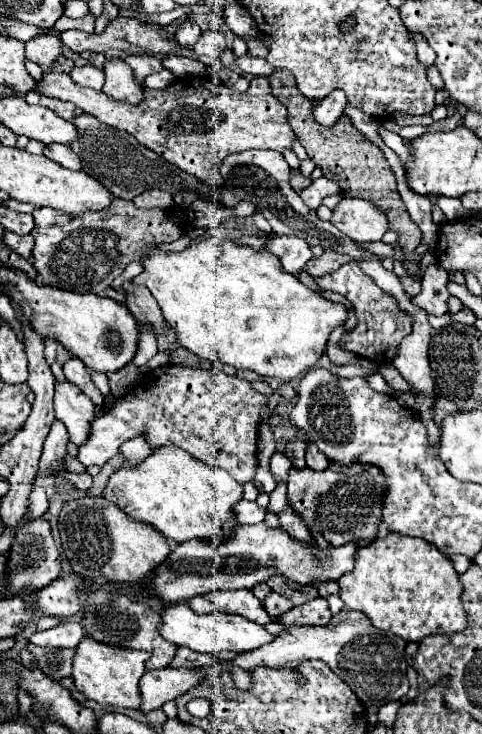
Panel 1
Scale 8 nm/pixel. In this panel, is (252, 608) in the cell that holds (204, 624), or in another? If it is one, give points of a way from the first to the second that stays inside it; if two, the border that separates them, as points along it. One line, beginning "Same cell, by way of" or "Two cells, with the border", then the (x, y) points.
Two cells, with the border (188, 602), (190, 609), (198, 615), (229, 613), (241, 615), (248, 619), (248, 621), (265, 626)

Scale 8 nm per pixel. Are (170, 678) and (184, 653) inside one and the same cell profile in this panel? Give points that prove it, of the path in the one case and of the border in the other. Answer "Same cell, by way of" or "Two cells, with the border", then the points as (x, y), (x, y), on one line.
Two cells, with the border (170, 664), (172, 667), (175, 668), (183, 667), (193, 669), (205, 667), (214, 663)

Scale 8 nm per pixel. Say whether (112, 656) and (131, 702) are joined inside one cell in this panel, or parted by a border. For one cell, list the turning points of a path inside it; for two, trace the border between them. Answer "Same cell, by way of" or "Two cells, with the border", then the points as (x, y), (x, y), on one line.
Same cell, by way of (129, 684)

